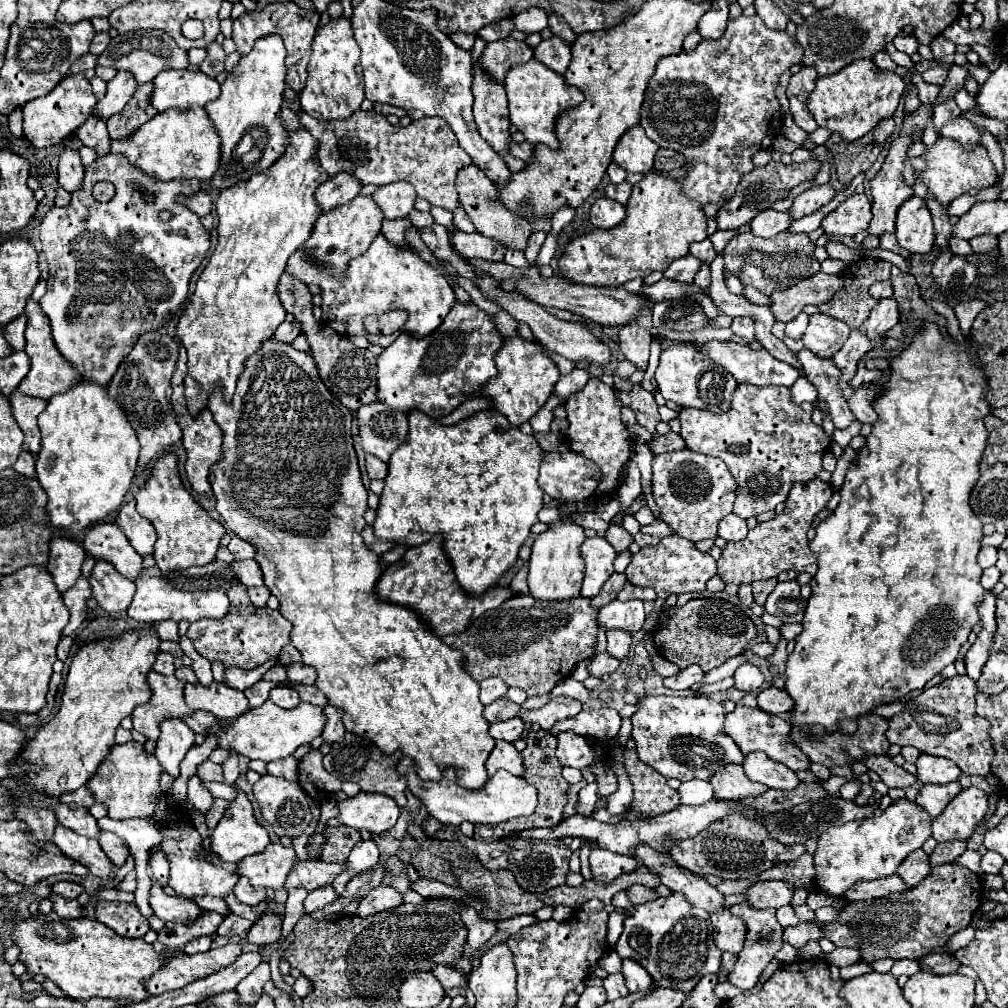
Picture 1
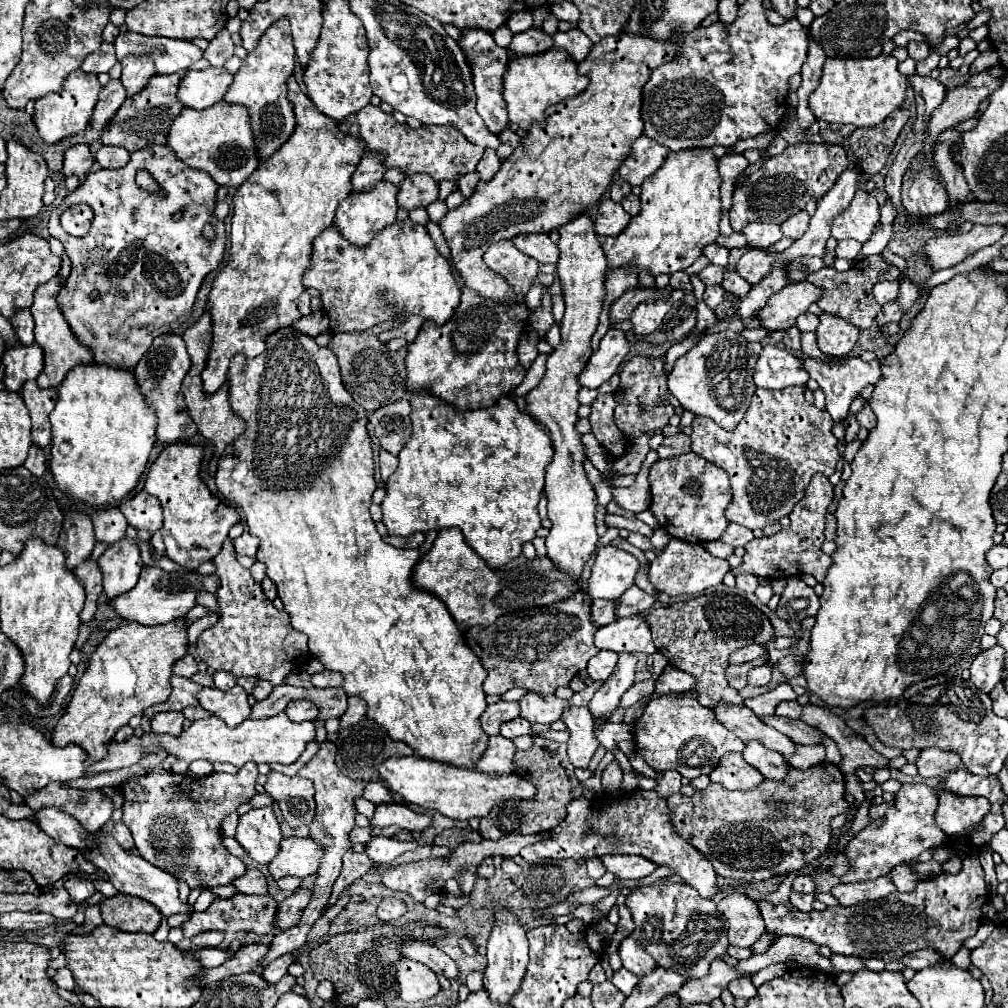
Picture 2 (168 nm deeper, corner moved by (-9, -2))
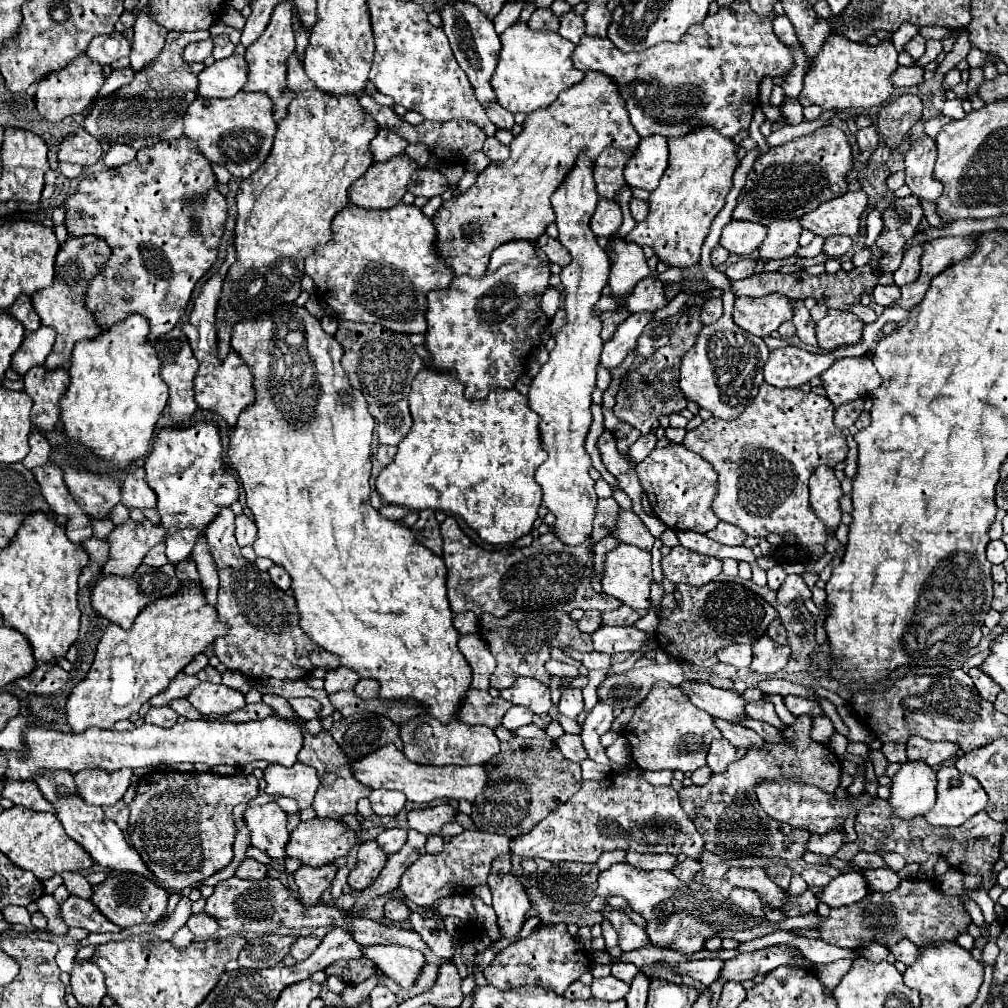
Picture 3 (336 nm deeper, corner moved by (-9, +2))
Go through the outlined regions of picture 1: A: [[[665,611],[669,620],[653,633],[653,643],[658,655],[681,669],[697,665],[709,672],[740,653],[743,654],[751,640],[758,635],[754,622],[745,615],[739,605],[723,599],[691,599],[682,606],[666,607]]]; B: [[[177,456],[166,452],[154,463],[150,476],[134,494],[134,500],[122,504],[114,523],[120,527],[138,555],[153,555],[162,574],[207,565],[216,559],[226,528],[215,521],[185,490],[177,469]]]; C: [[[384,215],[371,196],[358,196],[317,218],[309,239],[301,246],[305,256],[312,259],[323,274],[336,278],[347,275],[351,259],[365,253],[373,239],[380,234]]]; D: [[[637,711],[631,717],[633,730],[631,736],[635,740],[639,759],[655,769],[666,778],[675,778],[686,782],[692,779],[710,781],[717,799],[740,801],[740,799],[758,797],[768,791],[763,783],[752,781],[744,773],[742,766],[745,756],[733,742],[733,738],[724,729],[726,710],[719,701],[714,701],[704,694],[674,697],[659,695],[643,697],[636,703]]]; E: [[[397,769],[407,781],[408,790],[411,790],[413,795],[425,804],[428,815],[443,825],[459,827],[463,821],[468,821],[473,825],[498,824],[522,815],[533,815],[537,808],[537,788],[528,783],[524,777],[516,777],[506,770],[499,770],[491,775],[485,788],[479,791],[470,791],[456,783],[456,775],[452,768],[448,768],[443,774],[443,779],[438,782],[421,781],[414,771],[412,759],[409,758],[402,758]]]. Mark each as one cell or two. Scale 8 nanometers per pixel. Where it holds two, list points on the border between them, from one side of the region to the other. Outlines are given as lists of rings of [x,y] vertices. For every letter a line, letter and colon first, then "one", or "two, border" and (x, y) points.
A: one
B: two, border (134, 500), (135, 509), (150, 523), (155, 531), (153, 554)
C: one
D: two, border (741, 765), (735, 764), (722, 767), (710, 780)
E: one

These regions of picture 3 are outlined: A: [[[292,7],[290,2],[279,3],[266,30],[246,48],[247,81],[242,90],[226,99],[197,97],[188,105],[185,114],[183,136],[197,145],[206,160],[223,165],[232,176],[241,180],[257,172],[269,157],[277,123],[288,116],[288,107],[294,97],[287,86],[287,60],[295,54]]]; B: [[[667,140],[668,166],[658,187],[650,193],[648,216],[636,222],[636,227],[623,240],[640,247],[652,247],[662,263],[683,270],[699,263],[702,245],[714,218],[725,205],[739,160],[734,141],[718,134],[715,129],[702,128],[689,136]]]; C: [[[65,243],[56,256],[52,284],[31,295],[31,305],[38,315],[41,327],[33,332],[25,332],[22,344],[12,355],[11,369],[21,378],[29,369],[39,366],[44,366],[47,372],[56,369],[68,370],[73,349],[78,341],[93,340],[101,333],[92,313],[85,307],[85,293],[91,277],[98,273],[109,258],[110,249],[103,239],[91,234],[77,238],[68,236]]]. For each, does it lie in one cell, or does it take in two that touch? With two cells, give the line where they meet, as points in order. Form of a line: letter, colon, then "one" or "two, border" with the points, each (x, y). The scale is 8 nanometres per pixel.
A: two, border (240, 90), (262, 92), (272, 105), (272, 118), (276, 124)
B: one
C: two, border (41, 325), (44, 324), (54, 331), (54, 342), (43, 362), (44, 365)

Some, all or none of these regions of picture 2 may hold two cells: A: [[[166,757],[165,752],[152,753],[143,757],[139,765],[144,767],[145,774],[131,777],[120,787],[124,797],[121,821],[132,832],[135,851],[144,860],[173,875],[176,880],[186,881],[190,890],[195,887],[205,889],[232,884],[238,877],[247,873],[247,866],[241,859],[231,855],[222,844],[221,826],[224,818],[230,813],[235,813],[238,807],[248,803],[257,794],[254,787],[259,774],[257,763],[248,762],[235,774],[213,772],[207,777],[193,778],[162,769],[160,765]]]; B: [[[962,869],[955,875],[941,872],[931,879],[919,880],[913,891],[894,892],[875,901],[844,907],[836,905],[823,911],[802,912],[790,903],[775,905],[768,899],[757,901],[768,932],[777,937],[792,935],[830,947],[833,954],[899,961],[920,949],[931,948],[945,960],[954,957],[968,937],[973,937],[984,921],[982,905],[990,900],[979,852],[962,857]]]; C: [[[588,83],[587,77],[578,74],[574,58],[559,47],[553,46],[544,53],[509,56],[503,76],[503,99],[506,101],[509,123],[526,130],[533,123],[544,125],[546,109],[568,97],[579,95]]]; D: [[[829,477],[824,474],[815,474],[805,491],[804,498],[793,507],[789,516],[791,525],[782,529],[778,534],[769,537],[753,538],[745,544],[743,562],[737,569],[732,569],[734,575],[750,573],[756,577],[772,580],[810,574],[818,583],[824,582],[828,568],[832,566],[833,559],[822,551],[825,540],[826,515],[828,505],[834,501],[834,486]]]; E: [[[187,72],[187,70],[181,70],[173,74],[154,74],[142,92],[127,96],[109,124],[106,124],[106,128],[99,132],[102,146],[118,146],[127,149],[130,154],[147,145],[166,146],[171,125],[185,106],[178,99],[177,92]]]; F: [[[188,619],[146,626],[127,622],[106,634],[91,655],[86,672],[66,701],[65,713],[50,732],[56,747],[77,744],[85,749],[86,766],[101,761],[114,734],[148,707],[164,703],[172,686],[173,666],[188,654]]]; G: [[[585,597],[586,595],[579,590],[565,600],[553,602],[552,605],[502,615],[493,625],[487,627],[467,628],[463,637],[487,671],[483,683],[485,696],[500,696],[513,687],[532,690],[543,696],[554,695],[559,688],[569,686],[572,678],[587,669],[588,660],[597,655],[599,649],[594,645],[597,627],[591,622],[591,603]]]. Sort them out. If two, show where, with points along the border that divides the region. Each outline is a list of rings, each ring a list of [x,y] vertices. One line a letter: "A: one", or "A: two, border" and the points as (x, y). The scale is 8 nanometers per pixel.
A: one
B: one
C: one
D: one
E: one
F: one
G: one

